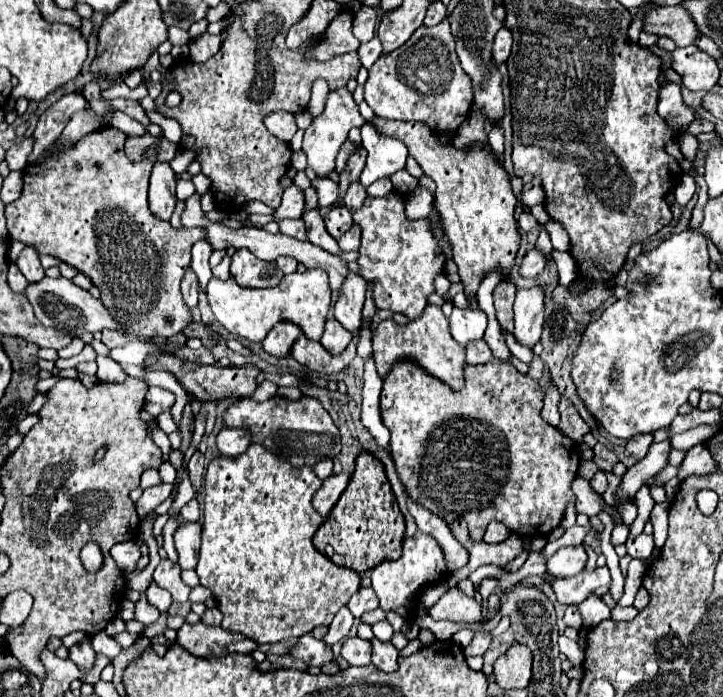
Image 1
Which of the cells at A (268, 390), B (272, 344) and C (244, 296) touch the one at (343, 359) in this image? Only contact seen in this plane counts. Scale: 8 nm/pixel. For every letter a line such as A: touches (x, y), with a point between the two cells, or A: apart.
A: apart
B: touches (293, 344)
C: touches (308, 338)

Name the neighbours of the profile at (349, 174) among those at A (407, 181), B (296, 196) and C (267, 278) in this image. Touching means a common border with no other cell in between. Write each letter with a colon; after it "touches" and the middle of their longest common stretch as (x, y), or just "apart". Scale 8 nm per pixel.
A: apart
B: apart
C: apart

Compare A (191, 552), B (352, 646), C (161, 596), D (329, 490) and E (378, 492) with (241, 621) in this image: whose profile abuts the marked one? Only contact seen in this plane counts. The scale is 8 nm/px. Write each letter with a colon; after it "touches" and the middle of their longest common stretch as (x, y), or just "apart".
A: touches (200, 546)
B: apart
C: apart
D: touches (313, 505)
E: touches (327, 556)

